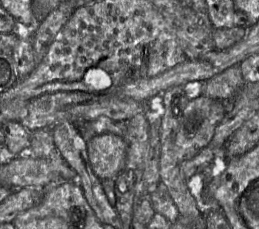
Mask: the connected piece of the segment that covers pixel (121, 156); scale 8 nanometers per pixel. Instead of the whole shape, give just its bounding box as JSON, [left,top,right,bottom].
[87,133,126,180]

